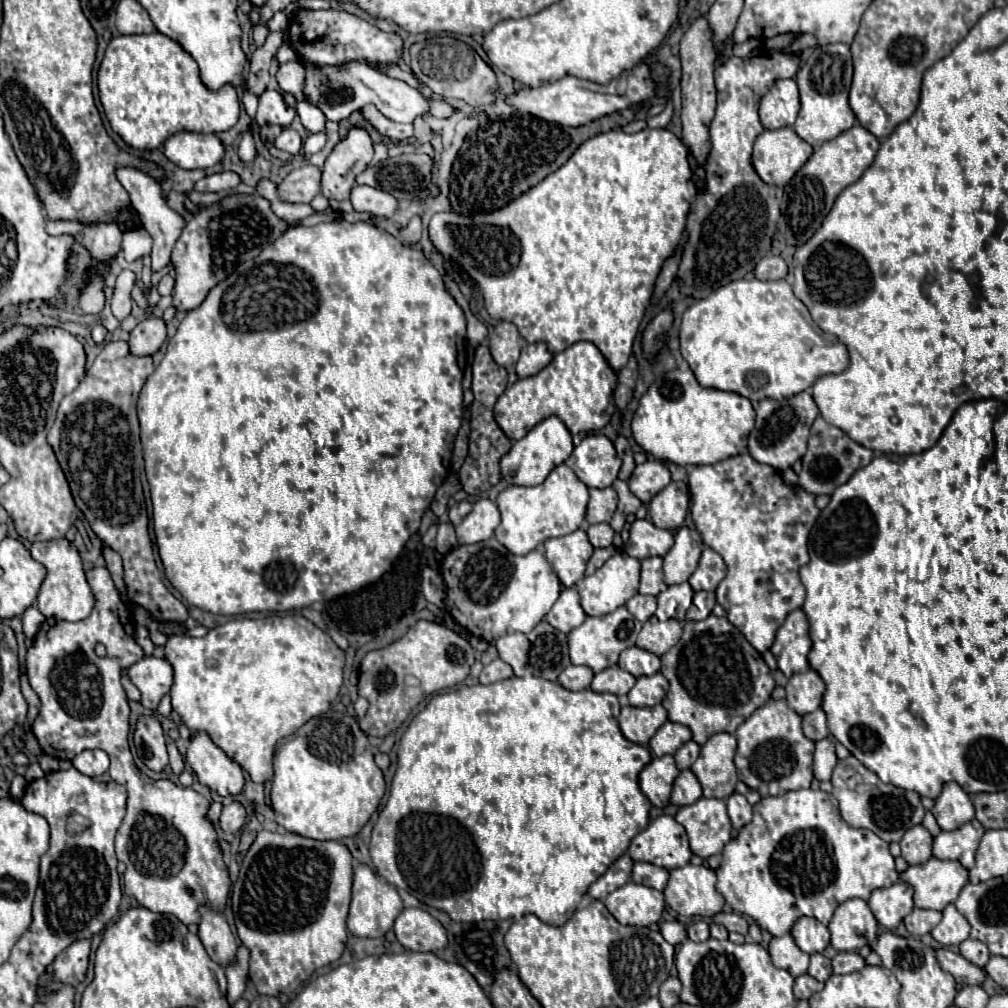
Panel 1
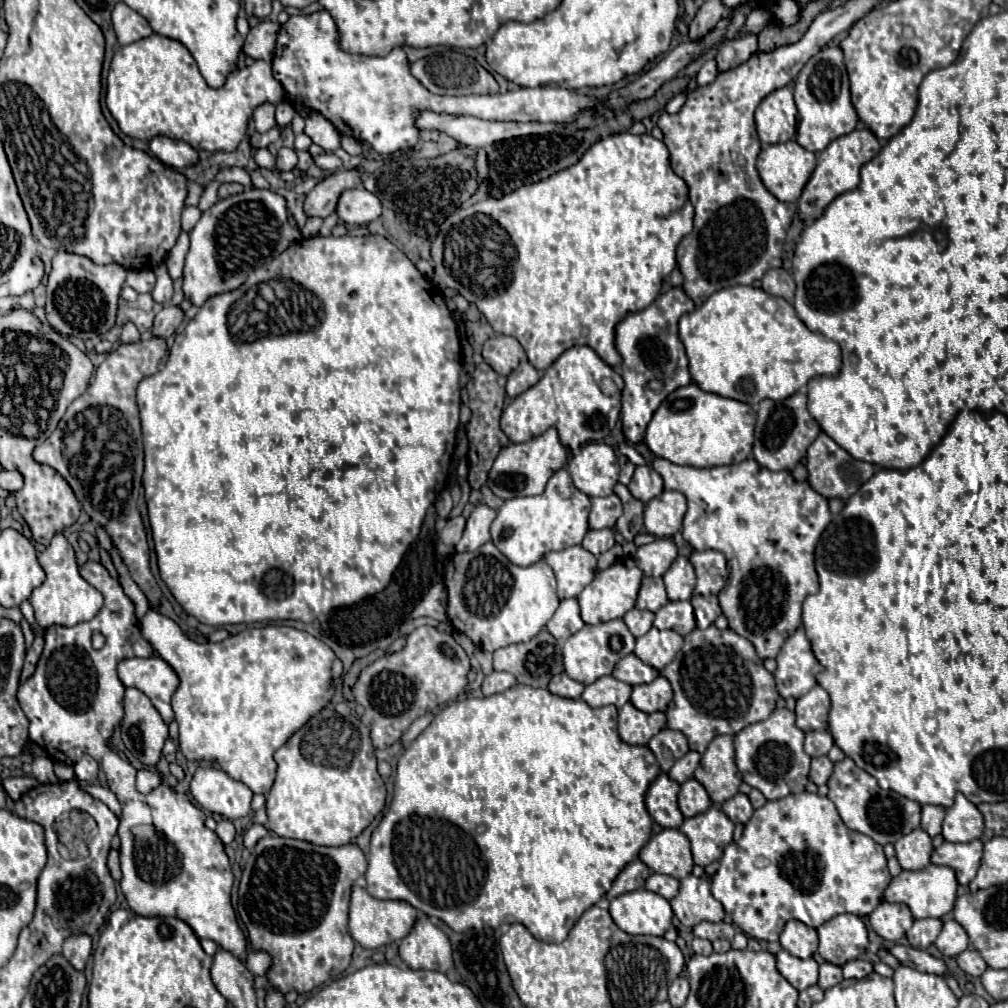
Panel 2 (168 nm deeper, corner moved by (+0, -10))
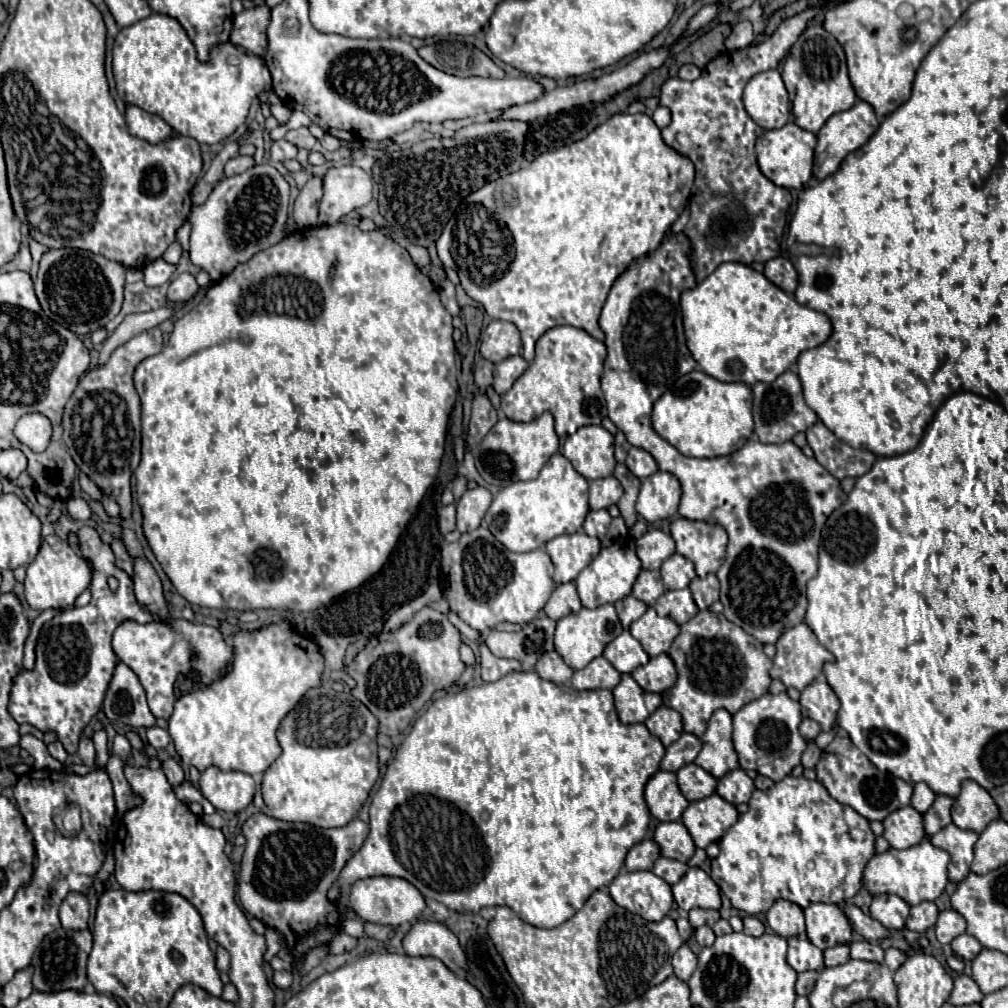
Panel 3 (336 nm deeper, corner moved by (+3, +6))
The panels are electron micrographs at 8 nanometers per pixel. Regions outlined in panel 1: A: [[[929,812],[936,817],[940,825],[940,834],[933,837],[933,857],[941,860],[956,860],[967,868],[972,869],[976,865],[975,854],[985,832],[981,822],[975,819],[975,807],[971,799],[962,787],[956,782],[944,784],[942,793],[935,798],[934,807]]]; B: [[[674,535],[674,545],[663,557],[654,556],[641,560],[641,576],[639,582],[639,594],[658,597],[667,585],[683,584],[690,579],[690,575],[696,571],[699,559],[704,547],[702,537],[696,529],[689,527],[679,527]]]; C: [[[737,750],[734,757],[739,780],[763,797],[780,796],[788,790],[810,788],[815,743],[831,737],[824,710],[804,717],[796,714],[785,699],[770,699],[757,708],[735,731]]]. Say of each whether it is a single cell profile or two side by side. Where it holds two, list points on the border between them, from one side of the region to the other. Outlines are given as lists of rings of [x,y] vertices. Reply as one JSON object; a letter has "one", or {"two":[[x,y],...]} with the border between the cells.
{"A":{"two":[[974,819],[970,819],[954,829],[941,831]]},"B":{"two":[[663,557],[662,573],[663,581],[666,585]]},"C":{"two":[[802,717],[801,727],[803,733],[814,743]]}}

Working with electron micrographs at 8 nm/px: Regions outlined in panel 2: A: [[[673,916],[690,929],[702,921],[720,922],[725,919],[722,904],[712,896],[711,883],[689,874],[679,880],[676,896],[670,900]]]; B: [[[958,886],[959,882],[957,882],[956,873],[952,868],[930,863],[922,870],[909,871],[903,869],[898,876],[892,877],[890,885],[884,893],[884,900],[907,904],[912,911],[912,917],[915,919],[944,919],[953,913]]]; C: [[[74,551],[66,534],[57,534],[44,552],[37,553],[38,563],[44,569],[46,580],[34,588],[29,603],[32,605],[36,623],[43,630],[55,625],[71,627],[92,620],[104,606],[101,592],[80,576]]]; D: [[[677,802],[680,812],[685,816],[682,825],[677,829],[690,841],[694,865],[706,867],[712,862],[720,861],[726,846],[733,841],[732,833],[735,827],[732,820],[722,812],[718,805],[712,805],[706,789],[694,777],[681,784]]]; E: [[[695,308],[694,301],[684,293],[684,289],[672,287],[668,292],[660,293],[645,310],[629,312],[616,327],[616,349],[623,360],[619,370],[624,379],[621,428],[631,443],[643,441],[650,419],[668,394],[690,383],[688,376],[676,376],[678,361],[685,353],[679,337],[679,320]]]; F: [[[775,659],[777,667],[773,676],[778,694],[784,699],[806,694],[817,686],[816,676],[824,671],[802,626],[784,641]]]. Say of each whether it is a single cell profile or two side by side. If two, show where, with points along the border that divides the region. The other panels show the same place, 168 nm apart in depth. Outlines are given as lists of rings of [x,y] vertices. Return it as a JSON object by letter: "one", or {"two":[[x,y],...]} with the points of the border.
{"A":"one","B":"one","C":"one","D":{"two":[[712,805],[699,813],[685,818]]},"E":"one","F":"one"}

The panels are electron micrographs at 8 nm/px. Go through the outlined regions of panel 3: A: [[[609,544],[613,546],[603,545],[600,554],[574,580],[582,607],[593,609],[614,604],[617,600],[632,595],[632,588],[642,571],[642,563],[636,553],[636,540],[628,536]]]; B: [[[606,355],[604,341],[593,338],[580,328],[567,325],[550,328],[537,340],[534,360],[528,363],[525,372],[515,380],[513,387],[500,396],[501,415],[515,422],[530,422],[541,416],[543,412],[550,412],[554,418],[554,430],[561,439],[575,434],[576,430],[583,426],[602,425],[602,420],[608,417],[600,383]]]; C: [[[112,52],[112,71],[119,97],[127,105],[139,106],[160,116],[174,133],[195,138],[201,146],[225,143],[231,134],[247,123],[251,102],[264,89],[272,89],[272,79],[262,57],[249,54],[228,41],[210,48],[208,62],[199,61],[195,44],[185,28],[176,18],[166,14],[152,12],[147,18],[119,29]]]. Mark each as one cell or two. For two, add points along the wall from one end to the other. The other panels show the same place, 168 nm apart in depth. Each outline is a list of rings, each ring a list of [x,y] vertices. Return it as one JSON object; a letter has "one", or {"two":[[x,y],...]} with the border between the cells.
{"A":"one","B":"one","C":"one"}

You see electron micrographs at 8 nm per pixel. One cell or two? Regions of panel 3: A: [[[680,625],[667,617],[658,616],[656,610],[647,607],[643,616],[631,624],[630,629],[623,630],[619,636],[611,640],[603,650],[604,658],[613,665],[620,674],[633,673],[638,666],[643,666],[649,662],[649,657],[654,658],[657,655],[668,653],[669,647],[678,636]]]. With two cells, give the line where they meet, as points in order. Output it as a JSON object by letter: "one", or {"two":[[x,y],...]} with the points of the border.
{"A":{"two":[[630,629],[629,632],[649,656]]}}

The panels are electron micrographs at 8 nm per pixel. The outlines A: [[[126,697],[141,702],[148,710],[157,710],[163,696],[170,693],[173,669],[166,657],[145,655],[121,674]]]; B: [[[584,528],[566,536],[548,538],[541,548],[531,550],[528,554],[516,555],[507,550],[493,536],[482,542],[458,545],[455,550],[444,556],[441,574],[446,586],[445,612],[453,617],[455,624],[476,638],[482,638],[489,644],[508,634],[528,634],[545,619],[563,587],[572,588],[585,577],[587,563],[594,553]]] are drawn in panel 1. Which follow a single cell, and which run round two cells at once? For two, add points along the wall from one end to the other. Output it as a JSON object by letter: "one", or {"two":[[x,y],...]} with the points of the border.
{"A":{"two":[[126,670],[127,678],[139,692],[141,701]]},"B":{"two":[[541,547],[551,567],[562,587]]}}

